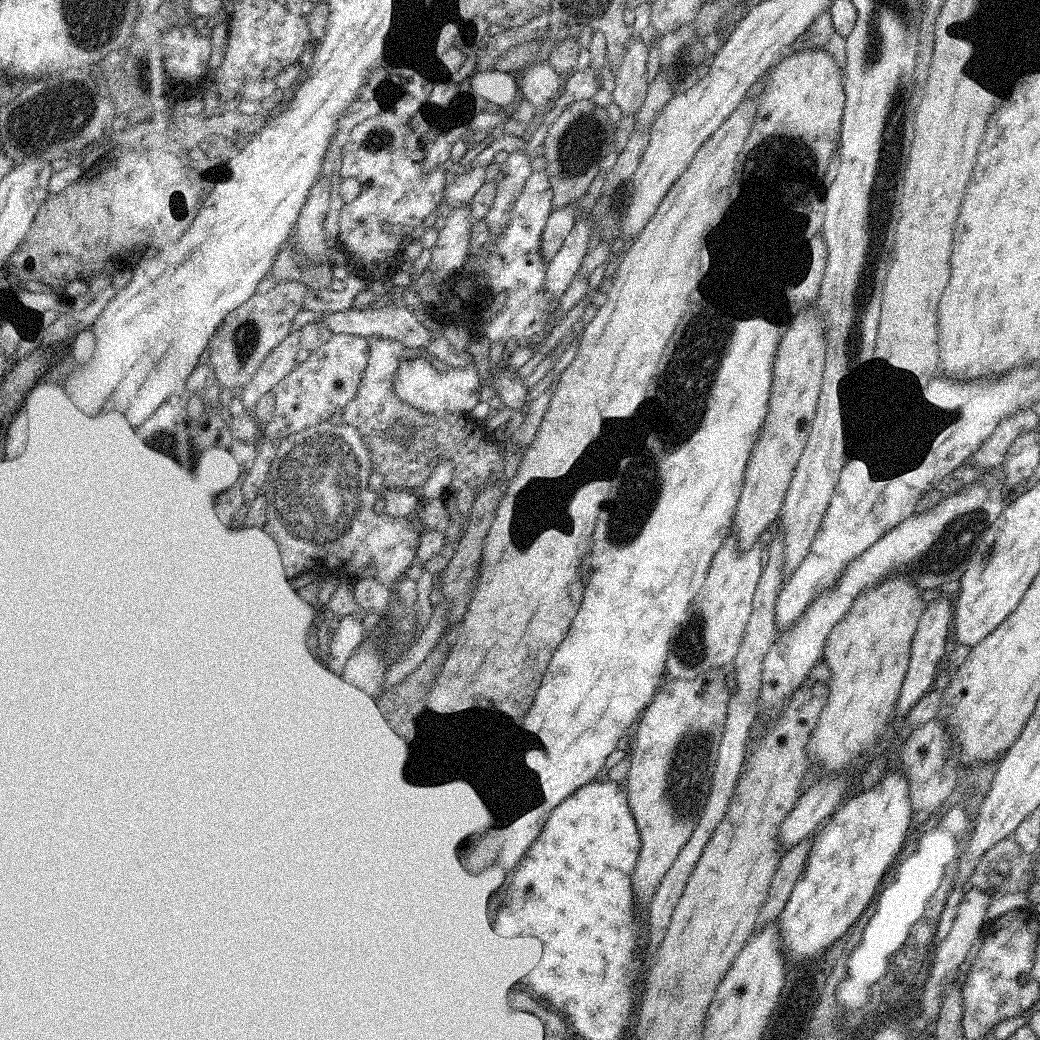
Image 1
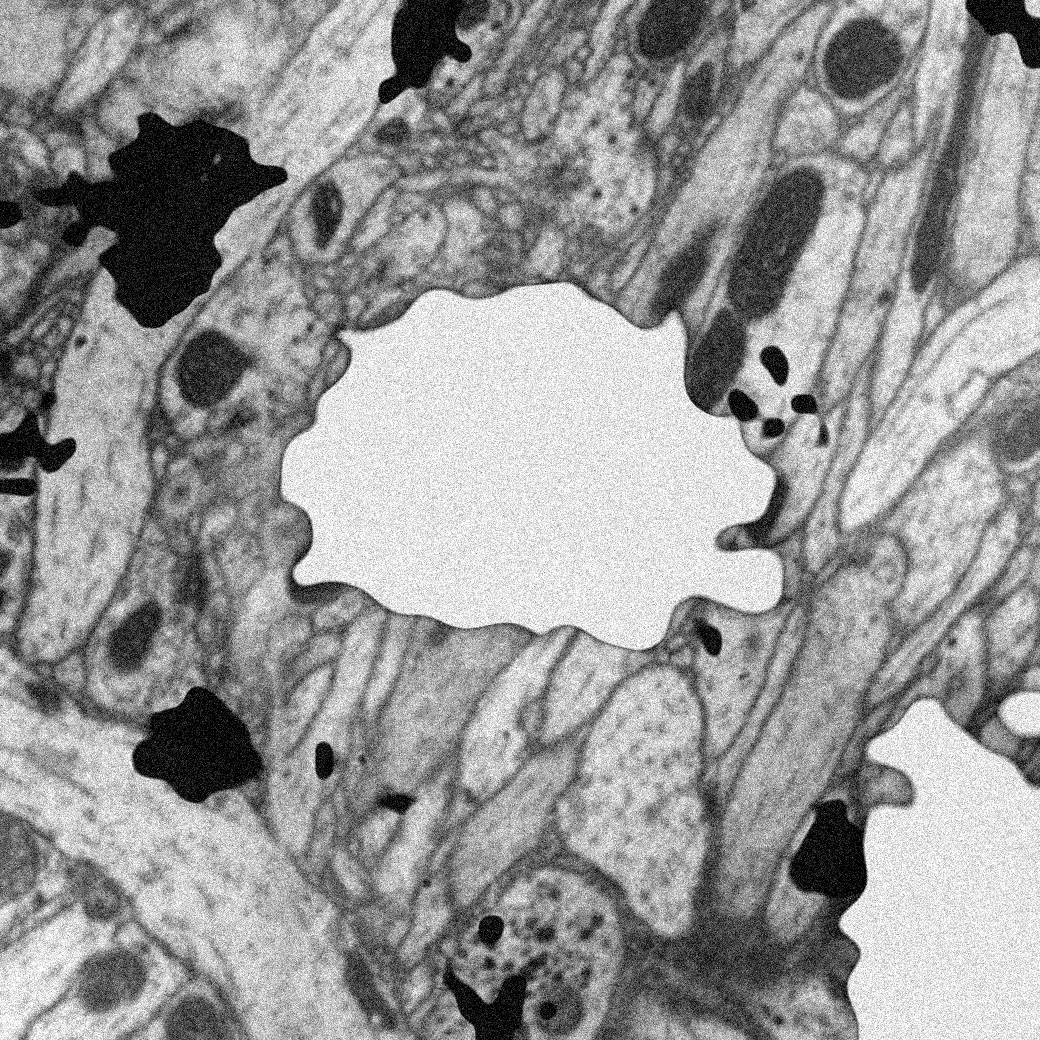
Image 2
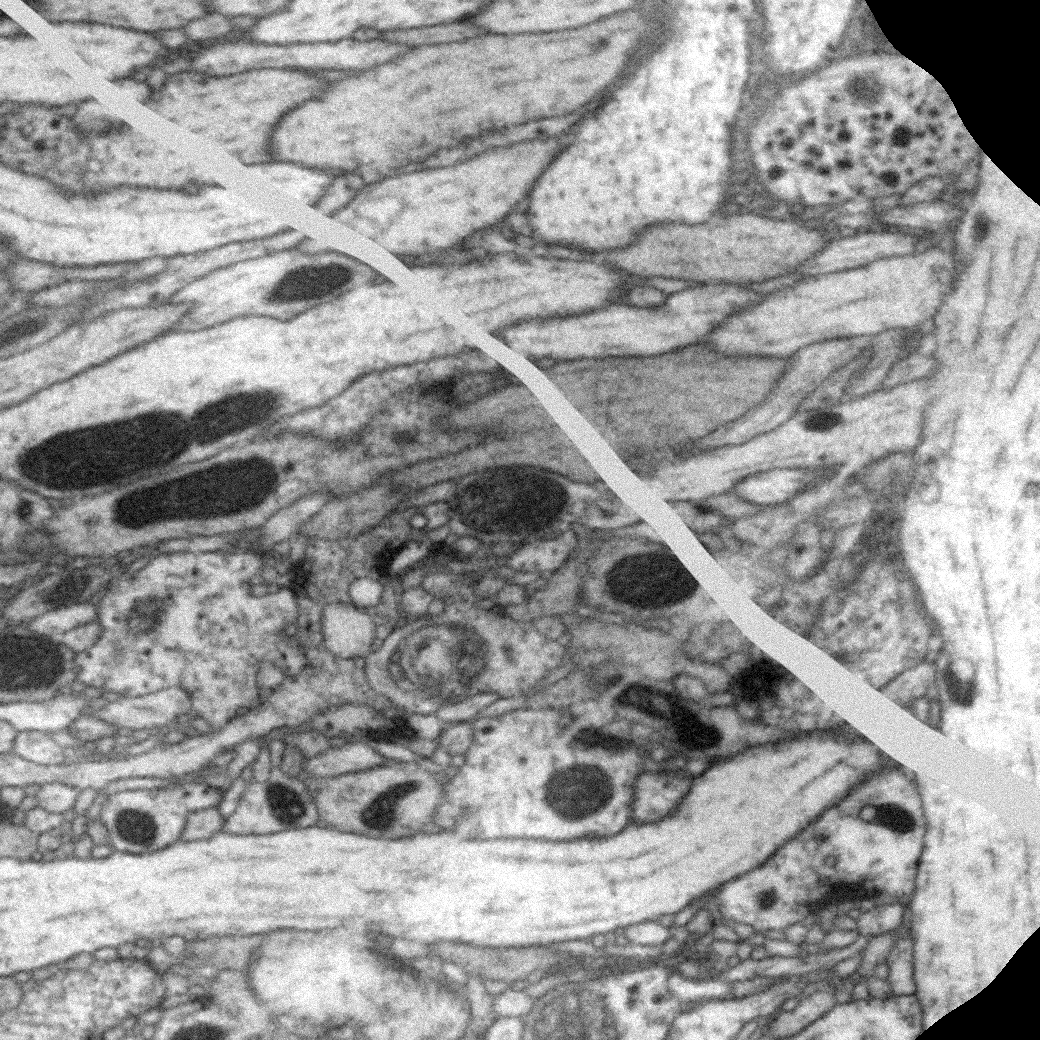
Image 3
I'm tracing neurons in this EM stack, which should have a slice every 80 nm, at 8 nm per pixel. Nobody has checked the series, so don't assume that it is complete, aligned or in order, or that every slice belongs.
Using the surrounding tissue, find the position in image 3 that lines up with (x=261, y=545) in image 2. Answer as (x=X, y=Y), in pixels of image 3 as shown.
(x=683, y=639)

